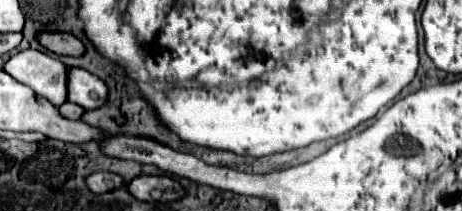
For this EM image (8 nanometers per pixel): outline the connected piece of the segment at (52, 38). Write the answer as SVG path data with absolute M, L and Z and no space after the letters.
M40 31L40 33L36 33L36 39L44 49L48 49L50 53L56 53L56 55L80 57L84 53L84 43L70 33Z

